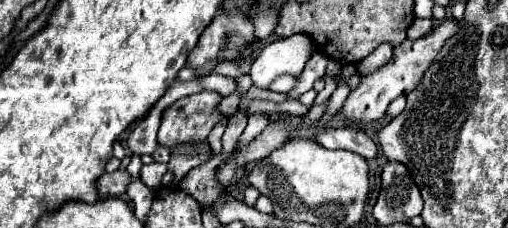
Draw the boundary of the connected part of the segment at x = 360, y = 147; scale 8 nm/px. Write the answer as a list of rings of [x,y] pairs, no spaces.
[[[341,127],[341,129],[325,129],[315,139],[325,149],[349,149],[353,153],[359,153],[365,159],[373,159],[377,153],[375,143],[353,127]]]

